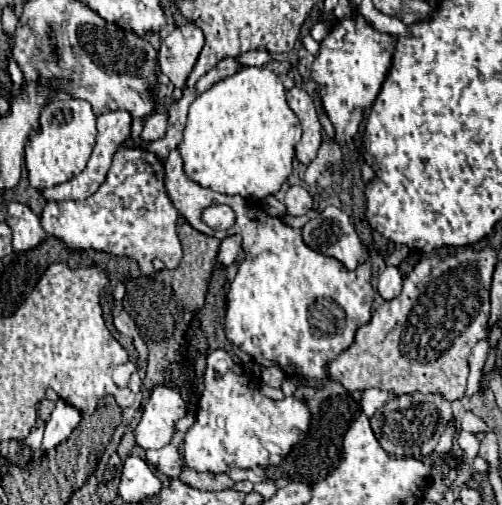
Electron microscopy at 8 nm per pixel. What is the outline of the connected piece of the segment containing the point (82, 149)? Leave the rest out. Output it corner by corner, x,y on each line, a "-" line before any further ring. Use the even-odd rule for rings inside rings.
72,97
52,99
40,113
40,129
36,129
24,147
24,161
28,169
28,181
34,189
62,185
80,175
90,159
96,141
96,115
90,103

